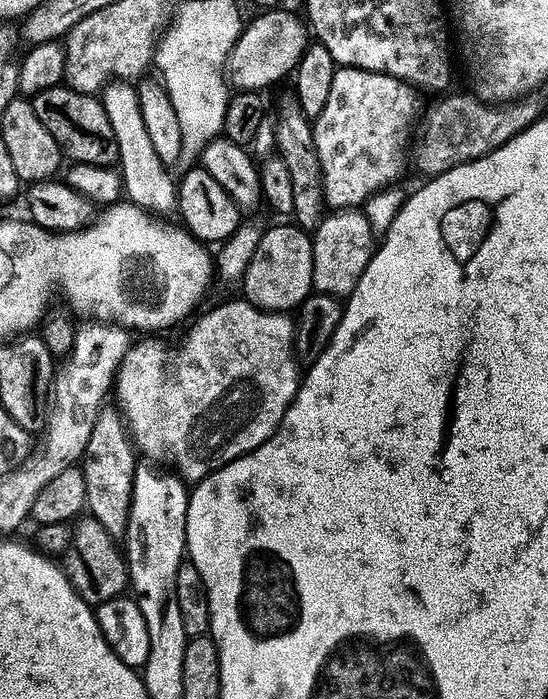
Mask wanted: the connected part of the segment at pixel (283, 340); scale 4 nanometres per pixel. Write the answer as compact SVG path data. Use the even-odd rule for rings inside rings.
M243 298L237 300L237 304L224 304L221 308L216 308L213 312L204 315L197 322L196 326L187 336L178 354L178 363L173 368L170 366L170 356L166 349L159 348L156 344L137 343L125 358L120 367L119 375L114 382L114 392L115 395L120 395L121 405L119 404L119 407L126 417L133 445L137 448L137 451L152 462L160 462L156 460L164 459L174 462L177 468L175 468L175 471L179 474L180 478L190 484L200 483L208 476L212 476L218 469L232 464L240 457L256 452L267 441L272 440L276 433L279 432L281 425L284 424L285 414L292 408L292 403L296 401L296 396L300 393L302 364L297 359L296 352L297 321L288 314L264 312L261 308L255 308L253 304L249 304ZM264 416L280 416L282 420L276 420L276 424L268 424L268 420L264 420Z

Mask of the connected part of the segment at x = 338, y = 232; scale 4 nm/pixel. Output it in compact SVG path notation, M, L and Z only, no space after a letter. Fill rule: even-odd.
M347 209L340 210L325 217L320 227L313 233L312 245L314 246L314 290L319 295L347 298L358 286L362 276L366 272L366 266L372 257L372 245L370 241L374 238L374 230L369 218L362 210Z

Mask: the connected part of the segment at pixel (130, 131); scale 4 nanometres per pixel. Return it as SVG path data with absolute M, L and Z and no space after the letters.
M114 82L105 87L102 94L108 97L108 104L112 104L111 130L122 164L120 173L129 203L156 216L174 212L179 205L178 184L175 177L173 180L169 175L171 173L156 154L156 149L150 141L137 89L126 82Z

